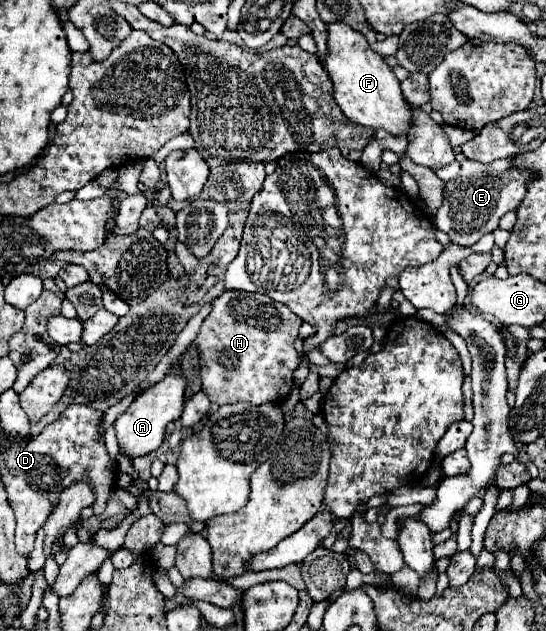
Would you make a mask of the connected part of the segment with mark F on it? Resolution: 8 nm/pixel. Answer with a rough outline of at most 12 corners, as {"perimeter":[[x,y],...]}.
{"perimeter":[[329,23],[323,67],[357,125],[407,137],[413,111],[367,39]]}

